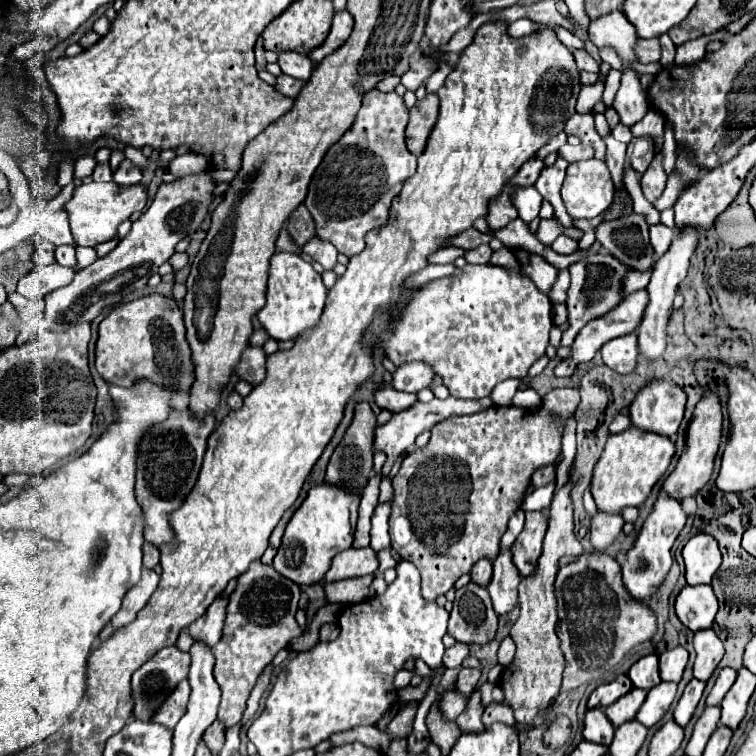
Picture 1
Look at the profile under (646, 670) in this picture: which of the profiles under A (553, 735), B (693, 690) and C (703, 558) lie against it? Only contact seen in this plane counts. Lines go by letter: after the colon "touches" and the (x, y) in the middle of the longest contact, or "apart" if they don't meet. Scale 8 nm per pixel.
A: apart
B: apart
C: apart

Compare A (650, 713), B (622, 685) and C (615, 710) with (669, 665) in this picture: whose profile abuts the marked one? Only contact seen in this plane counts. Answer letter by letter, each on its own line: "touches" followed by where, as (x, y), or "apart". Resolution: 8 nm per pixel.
A: touches (670, 681)
B: apart
C: apart

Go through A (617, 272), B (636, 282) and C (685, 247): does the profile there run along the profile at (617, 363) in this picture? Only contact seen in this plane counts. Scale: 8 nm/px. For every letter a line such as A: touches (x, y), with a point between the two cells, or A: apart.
A: apart
B: apart
C: touches (637, 341)

